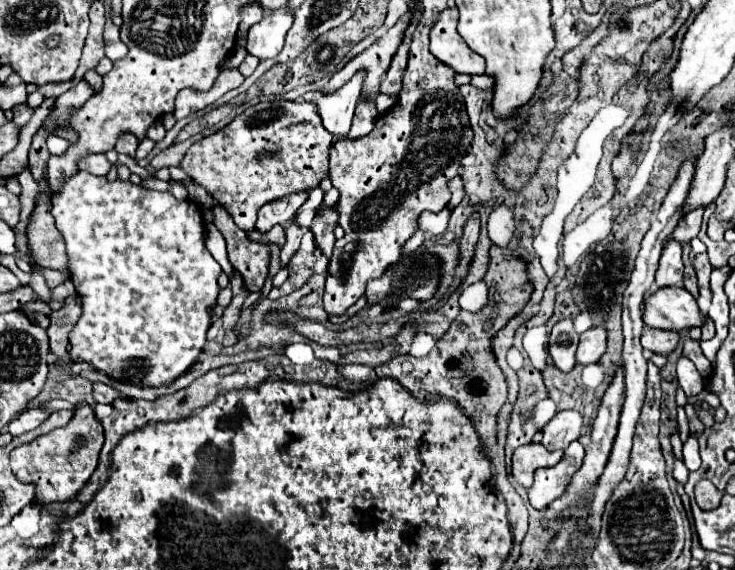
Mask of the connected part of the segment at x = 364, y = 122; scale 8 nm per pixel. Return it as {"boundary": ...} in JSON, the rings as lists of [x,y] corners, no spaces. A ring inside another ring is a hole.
{"boundary":[[[363,98],[359,100],[359,106],[355,110],[355,118],[353,118],[353,124],[351,124],[351,130],[347,134],[347,140],[355,140],[359,136],[365,136],[373,130],[373,124],[375,124],[375,118],[377,118],[377,106],[375,106],[375,100],[373,98]]]}

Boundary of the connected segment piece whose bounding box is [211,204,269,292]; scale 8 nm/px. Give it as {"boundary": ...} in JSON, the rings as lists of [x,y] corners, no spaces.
{"boundary":[[[217,204],[211,208],[211,212],[213,212],[213,224],[217,226],[217,230],[223,234],[227,242],[231,266],[243,276],[243,282],[249,292],[261,290],[265,284],[267,264],[269,264],[267,246],[249,240],[247,232],[235,226],[233,218],[227,214],[223,206]]]}

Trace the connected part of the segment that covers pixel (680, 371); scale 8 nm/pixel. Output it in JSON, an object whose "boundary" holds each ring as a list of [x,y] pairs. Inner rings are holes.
{"boundary":[[[683,354],[677,358],[677,378],[687,396],[699,394],[703,390],[703,376],[697,372],[695,364]]]}

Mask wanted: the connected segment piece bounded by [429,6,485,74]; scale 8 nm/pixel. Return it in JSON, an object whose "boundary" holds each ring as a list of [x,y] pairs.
{"boundary":[[[455,6],[441,12],[439,20],[431,30],[429,50],[437,60],[451,66],[455,72],[483,74],[485,72],[483,56],[475,54],[475,50],[471,50],[463,42],[463,38],[457,32],[457,18],[459,10]]]}

